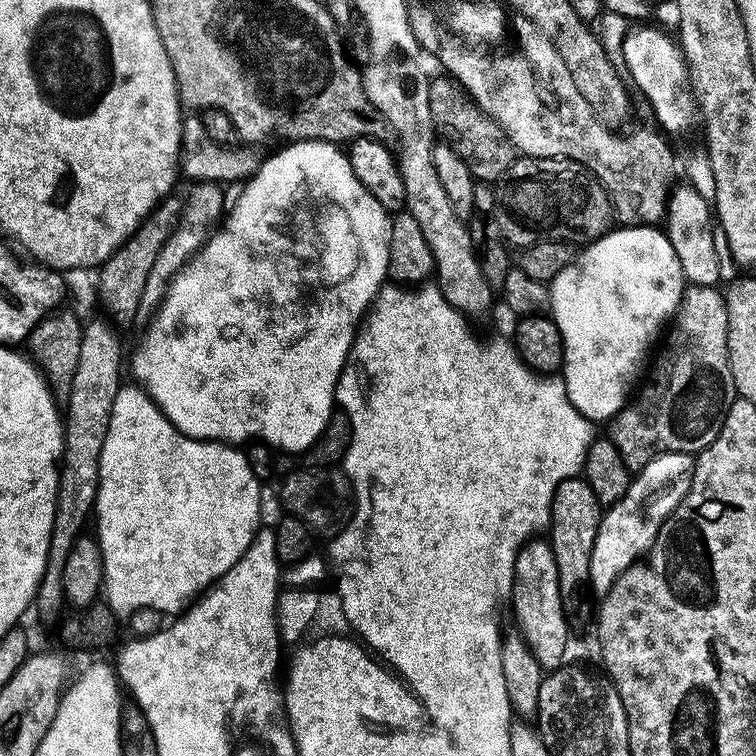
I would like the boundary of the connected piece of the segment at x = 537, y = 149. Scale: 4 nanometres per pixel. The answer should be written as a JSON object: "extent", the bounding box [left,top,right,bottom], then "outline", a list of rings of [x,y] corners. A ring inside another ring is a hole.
{"extent":[409,2,676,227],"outline":[[[418,2],[409,5],[409,22],[420,46],[430,55],[434,54],[439,64],[451,79],[475,101],[476,105],[492,120],[498,122],[506,133],[512,147],[523,157],[533,160],[578,161],[607,190],[612,199],[613,213],[617,221],[625,227],[651,225],[652,212],[667,207],[676,172],[676,156],[666,140],[655,127],[638,128],[630,136],[618,133],[603,124],[592,105],[585,99],[567,65],[550,42],[530,20],[517,15],[512,22],[512,30],[520,39],[522,50],[518,56],[496,56],[484,54],[483,49],[468,45],[452,32],[438,27],[438,16],[428,6]]]}

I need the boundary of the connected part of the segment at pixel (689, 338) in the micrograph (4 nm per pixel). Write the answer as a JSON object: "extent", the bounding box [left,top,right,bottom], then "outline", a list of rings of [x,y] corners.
{"extent":[610,287,738,474],"outline":[[[689,287],[684,301],[676,312],[667,333],[668,345],[655,357],[656,369],[652,372],[652,384],[645,383],[638,395],[611,421],[610,438],[622,454],[626,466],[633,474],[642,471],[654,458],[667,452],[699,454],[722,434],[730,406],[738,399],[734,374],[730,366],[730,314],[725,293],[719,287]]]}

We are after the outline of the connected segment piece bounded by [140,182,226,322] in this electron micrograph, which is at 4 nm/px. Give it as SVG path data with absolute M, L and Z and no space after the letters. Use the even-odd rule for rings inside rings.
M200 182L189 196L186 196L184 205L184 217L180 219L180 225L170 236L170 242L166 242L166 250L158 257L158 266L154 266L154 274L150 274L150 283L146 285L146 294L142 294L142 306L140 307L140 320L151 321L157 308L163 304L168 285L176 279L176 275L195 260L206 245L212 241L212 237L220 231L222 221L226 216L226 204L224 208L225 189L219 184ZM224 191L224 192L223 192Z

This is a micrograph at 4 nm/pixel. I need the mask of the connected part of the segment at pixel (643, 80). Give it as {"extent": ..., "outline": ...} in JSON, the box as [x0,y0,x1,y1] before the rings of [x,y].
{"extent":[622,26,698,134],"outline":[[[648,26],[637,27],[640,28],[637,32],[636,29],[629,31],[624,40],[622,57],[628,67],[627,75],[631,83],[636,83],[641,94],[652,103],[652,112],[657,120],[655,123],[668,134],[684,132],[692,123],[697,123],[698,107],[690,87],[688,64],[681,52],[681,45],[656,28],[644,27]]]}

